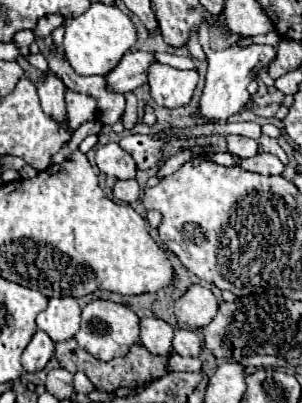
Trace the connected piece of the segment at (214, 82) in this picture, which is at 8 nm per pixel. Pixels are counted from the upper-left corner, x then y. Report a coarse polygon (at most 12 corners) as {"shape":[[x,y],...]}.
{"shape":[[208,23],[199,42],[208,74],[200,114],[226,120],[240,112],[246,86],[270,64],[266,44],[230,46],[213,52]]}

